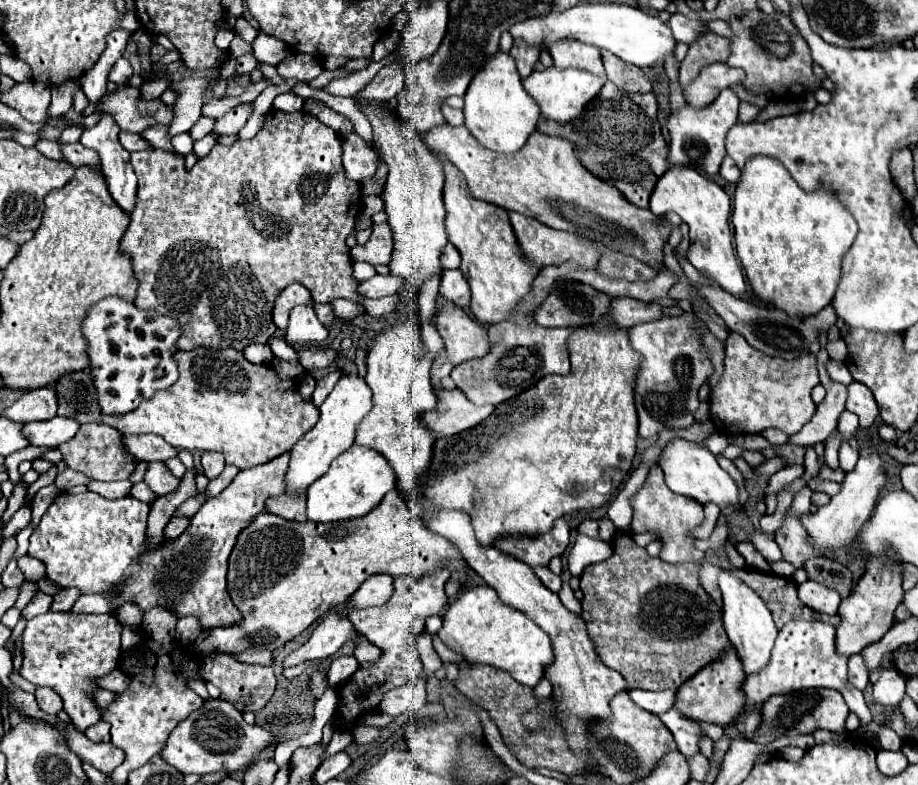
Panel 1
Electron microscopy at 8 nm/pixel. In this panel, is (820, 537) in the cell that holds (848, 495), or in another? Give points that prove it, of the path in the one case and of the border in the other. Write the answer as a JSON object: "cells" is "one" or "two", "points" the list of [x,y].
{"cells":"one","points":[[835,517]]}

